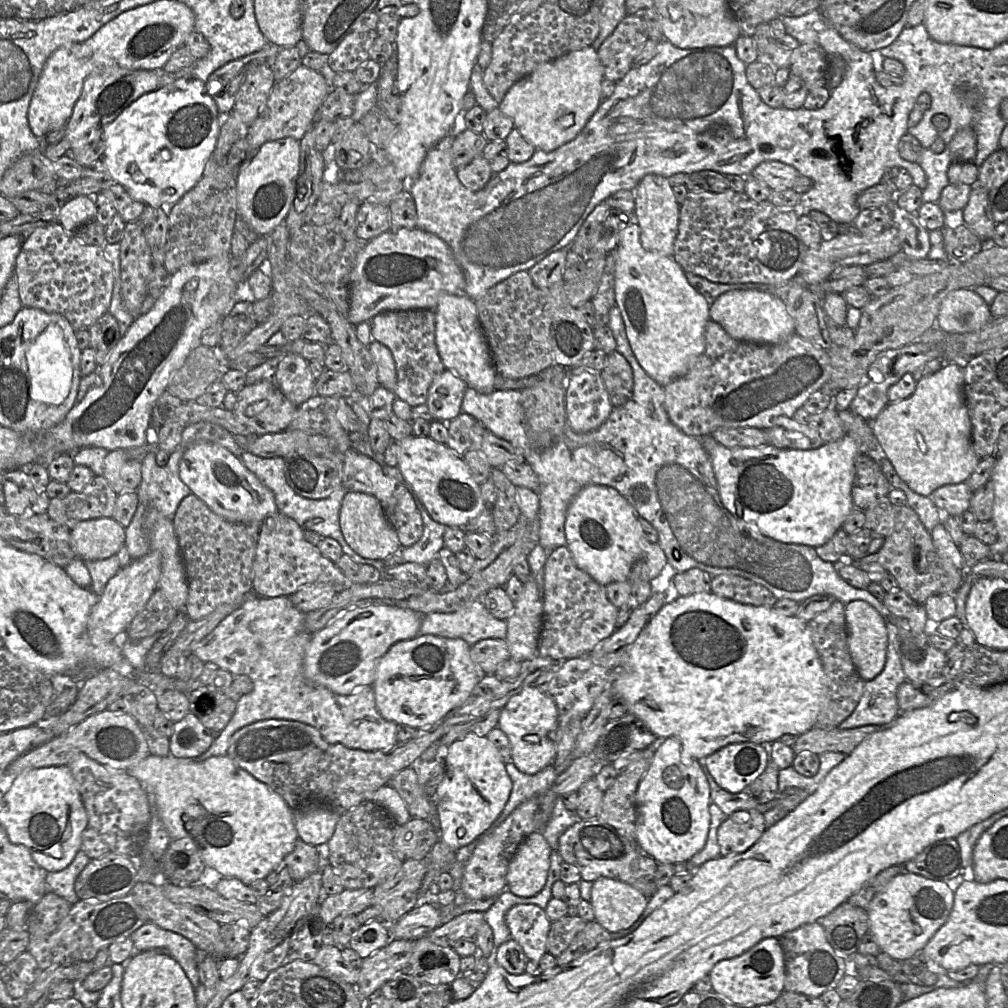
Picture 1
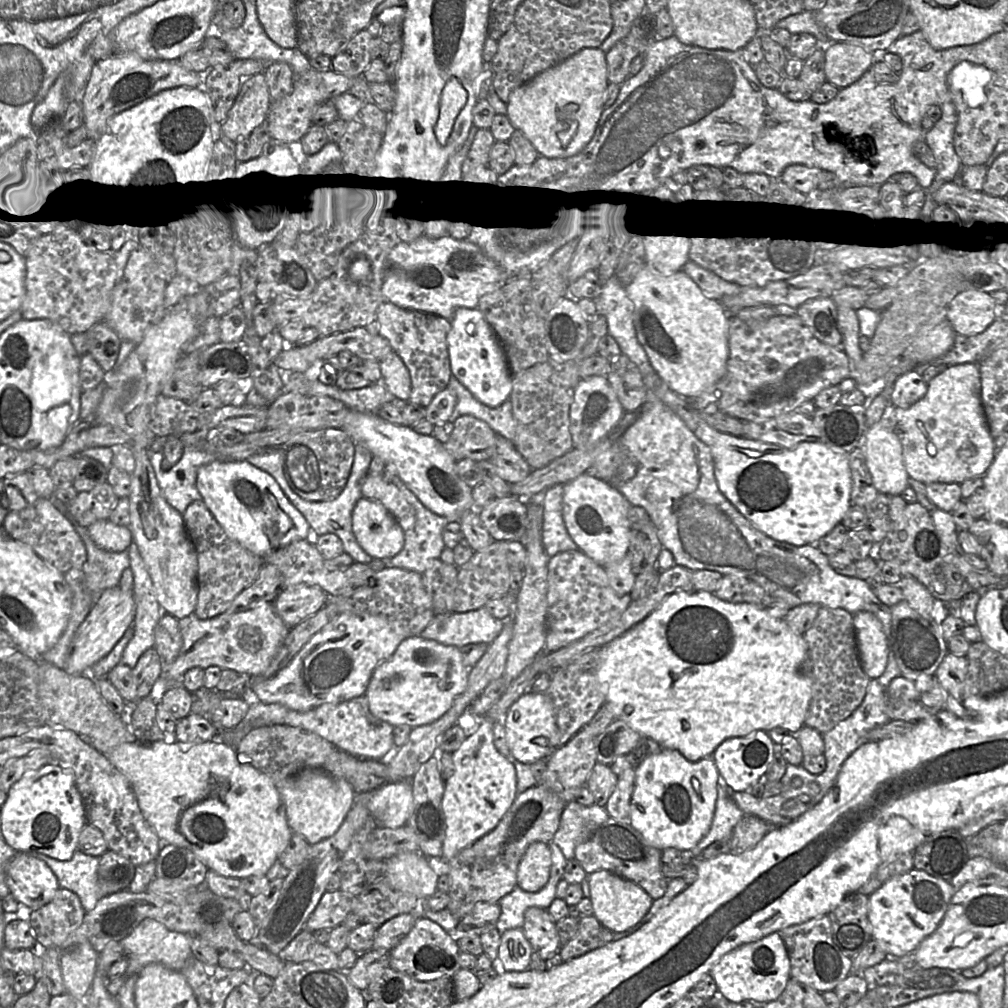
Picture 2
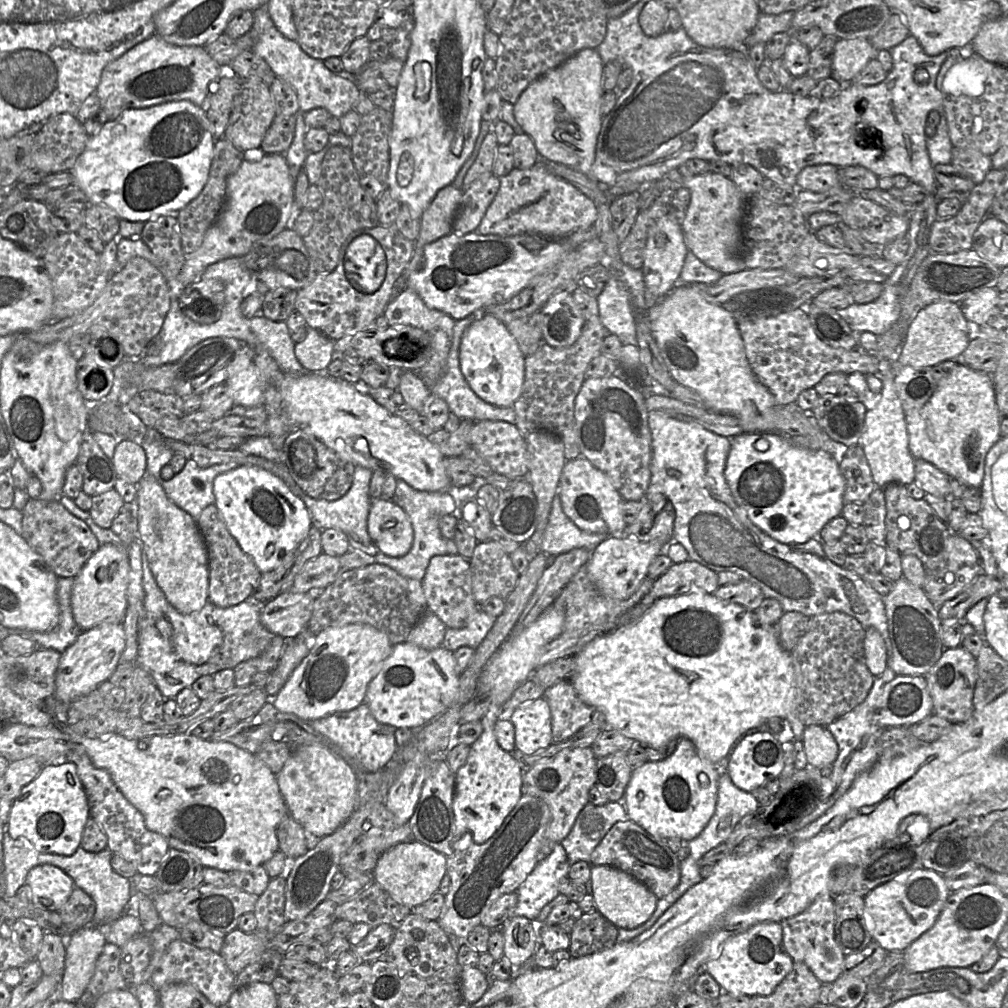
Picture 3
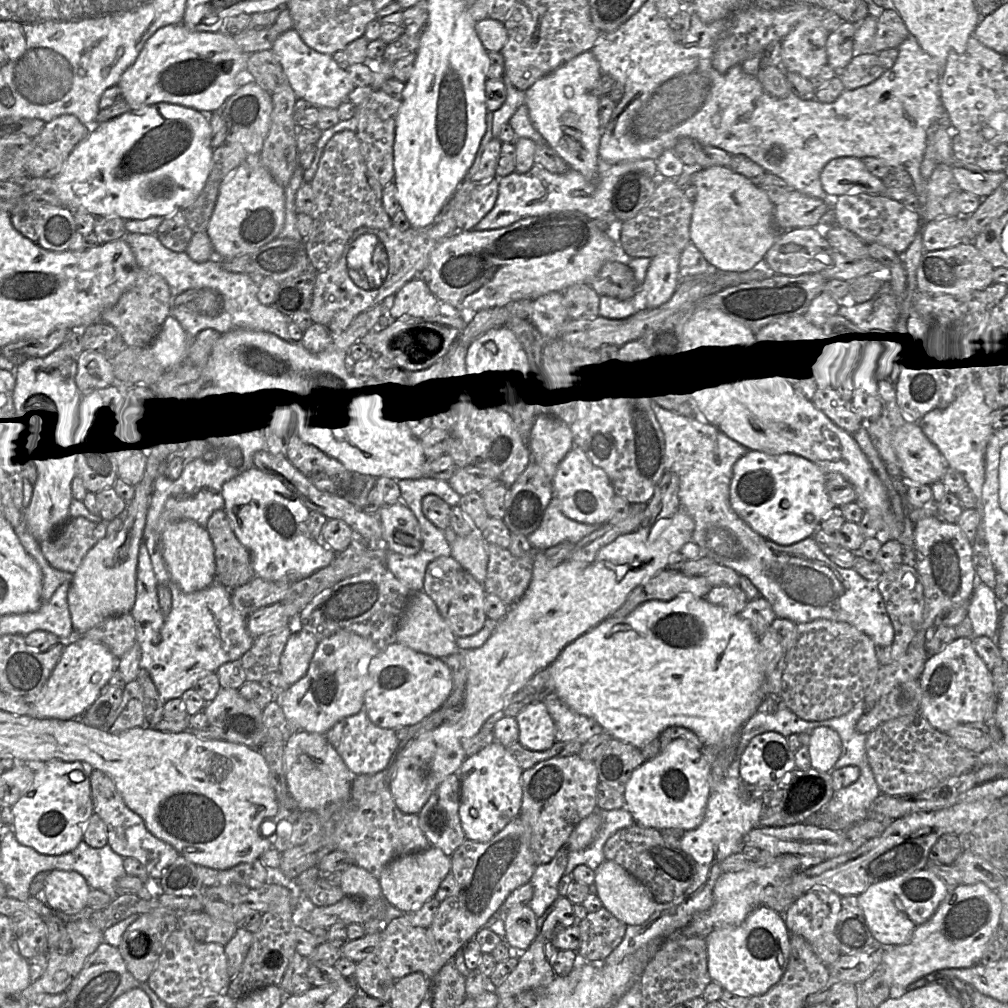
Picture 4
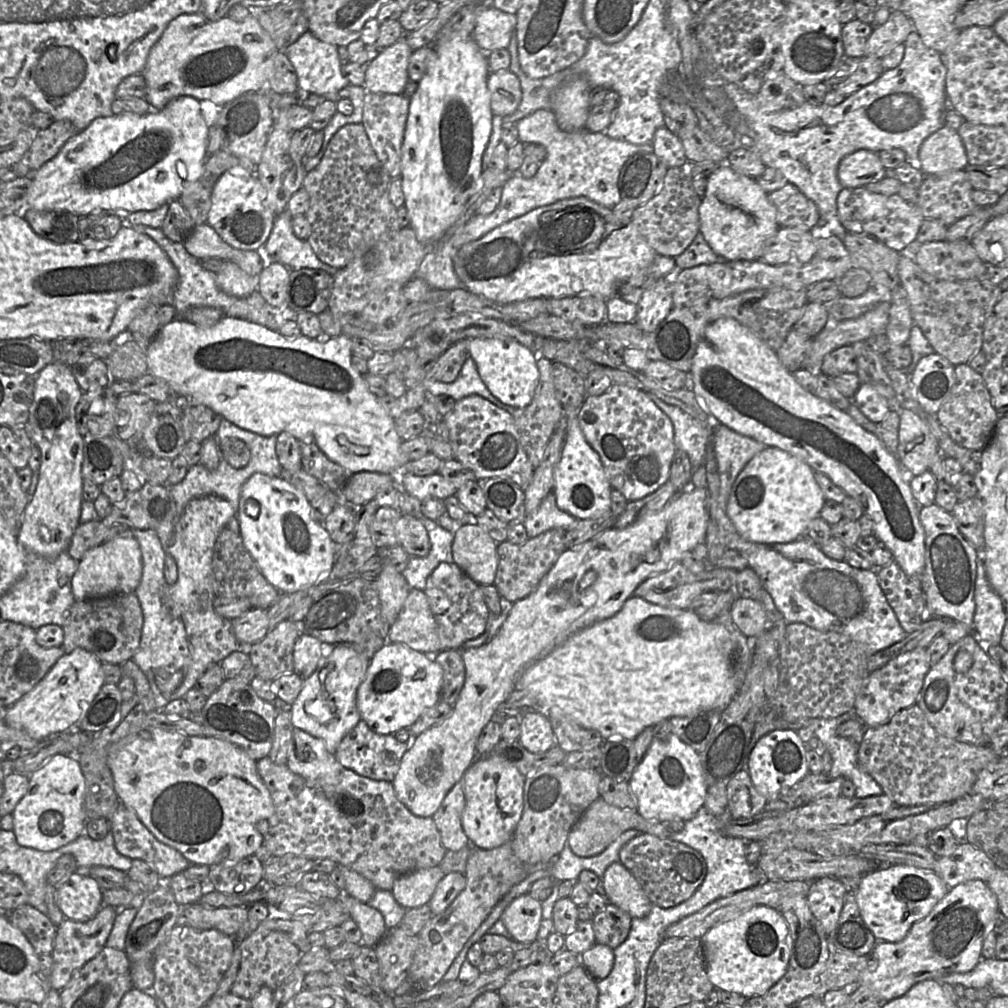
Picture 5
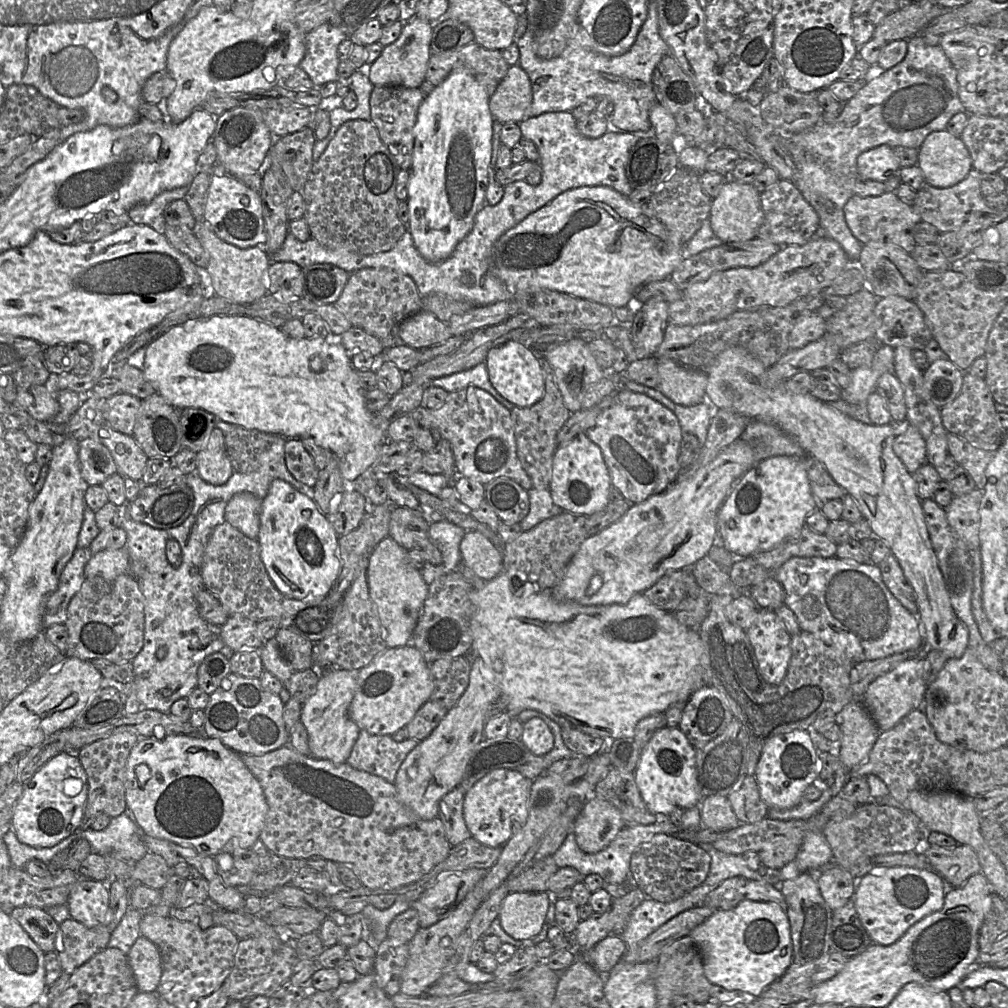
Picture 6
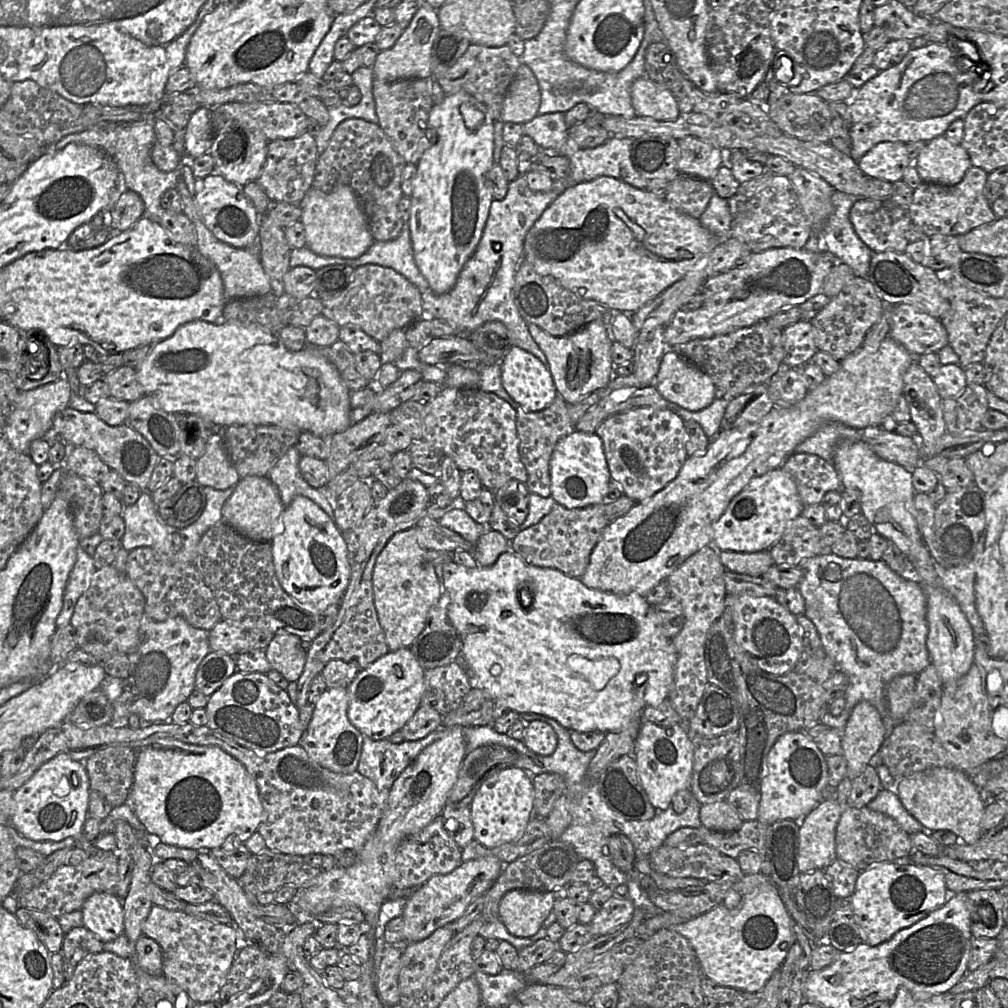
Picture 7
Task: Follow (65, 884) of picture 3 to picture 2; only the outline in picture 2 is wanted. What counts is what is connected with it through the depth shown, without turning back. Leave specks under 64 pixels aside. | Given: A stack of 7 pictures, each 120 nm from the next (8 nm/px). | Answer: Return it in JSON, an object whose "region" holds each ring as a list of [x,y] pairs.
{"region":[[[17,852],[8,862],[5,883],[10,895],[29,911],[47,904],[60,888],[52,870],[29,852]]]}

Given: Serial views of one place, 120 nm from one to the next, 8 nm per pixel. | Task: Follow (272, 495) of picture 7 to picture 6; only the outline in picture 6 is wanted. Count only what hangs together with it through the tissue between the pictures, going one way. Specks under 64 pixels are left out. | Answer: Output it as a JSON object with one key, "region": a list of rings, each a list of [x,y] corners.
{"region":[[[249,492],[234,495],[225,508],[225,521],[252,540],[256,540],[260,528],[262,499]]]}

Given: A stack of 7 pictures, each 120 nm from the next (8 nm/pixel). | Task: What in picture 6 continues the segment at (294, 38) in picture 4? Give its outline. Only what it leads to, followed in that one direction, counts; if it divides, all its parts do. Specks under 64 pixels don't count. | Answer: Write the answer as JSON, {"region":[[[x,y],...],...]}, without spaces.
{"region":[[[330,23],[321,24],[305,36],[306,52],[299,67],[311,78],[317,88],[328,82],[339,82],[337,68],[338,46],[349,36]]]}

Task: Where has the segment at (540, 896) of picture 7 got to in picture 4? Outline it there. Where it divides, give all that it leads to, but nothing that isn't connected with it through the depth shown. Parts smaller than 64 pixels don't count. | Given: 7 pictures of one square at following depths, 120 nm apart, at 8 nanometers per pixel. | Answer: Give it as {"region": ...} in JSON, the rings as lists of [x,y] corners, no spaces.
{"region":[[[518,904],[503,913],[504,941],[517,953],[525,951],[538,934],[537,916],[527,904]]]}

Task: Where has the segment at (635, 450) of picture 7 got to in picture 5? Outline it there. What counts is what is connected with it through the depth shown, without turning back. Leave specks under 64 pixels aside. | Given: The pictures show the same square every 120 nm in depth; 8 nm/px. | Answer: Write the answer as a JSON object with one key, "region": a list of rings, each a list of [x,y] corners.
{"region":[[[614,383],[604,394],[585,398],[578,420],[586,440],[600,456],[611,487],[621,492],[628,501],[652,494],[669,480],[671,463],[678,451],[673,424],[643,391]]]}

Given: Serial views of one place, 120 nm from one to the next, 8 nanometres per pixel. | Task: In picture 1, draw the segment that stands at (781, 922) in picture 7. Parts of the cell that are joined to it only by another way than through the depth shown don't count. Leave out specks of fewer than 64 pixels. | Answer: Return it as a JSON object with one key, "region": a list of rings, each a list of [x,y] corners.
{"region":[[[764,938],[741,955],[719,961],[709,972],[709,977],[712,991],[737,1006],[775,1002],[784,992],[785,981],[785,956],[779,938]]]}

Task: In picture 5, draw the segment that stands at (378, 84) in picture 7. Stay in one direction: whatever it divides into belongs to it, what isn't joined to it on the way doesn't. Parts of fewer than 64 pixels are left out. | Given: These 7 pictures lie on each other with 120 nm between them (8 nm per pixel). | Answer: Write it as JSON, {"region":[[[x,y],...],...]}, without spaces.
{"region":[[[366,92],[361,124],[379,161],[392,179],[401,176],[401,148],[408,118],[410,98],[403,94]]]}

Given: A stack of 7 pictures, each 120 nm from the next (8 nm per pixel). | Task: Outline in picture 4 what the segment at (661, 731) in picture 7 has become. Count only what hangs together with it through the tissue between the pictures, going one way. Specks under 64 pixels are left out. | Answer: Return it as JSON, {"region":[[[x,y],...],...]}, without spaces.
{"region":[[[685,739],[673,740],[657,756],[644,761],[632,772],[624,792],[625,807],[640,826],[693,830],[704,819],[710,796],[709,773],[710,765],[701,750]]]}

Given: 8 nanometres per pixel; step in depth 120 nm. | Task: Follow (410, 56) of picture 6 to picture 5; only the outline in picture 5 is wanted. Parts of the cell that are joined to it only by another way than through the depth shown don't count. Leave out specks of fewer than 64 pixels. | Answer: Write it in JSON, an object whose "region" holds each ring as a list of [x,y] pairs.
{"region":[[[400,38],[365,67],[364,87],[367,92],[403,94],[408,83],[408,64],[413,50]]]}

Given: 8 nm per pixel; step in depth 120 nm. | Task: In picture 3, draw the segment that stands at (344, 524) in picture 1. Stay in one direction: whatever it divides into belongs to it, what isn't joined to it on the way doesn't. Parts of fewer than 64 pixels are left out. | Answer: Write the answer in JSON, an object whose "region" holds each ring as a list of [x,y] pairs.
{"region":[[[393,500],[372,501],[367,530],[379,551],[387,556],[402,557],[411,549],[414,536],[411,521]]]}

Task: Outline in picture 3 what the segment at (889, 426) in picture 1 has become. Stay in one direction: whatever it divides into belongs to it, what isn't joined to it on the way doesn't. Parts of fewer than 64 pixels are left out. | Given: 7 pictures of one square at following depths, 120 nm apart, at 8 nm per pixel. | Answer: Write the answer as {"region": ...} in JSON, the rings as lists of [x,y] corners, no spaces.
{"region":[[[960,360],[951,373],[938,382],[934,394],[924,406],[905,412],[909,450],[915,459],[923,459],[932,463],[950,478],[956,478],[969,487],[980,488],[984,477],[986,455],[1001,437],[1002,417],[996,403],[991,375],[976,371]]]}

